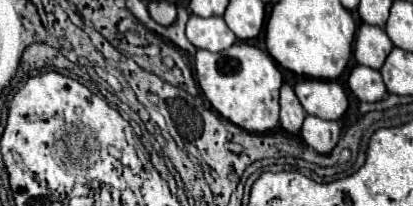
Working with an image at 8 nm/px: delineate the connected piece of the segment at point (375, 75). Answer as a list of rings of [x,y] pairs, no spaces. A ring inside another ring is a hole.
[[[357,65],[351,75],[349,75],[349,89],[353,91],[353,95],[361,101],[367,103],[375,103],[381,101],[387,95],[385,83],[381,79],[381,73],[365,67],[365,65]]]

